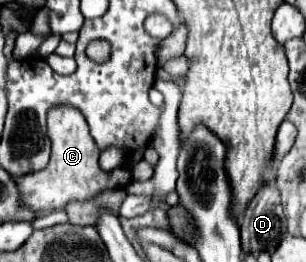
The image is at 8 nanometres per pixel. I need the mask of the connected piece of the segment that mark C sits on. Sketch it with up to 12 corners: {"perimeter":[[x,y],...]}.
{"perimeter":[[48,112],[52,156],[16,178],[34,212],[126,188],[126,166],[104,172],[84,116]]}

